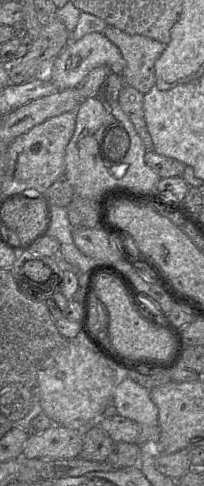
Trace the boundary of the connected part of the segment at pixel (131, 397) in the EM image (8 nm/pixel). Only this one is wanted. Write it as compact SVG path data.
M119 375L112 403L125 418L147 425L158 424L158 408L150 397L150 390L127 376Z

